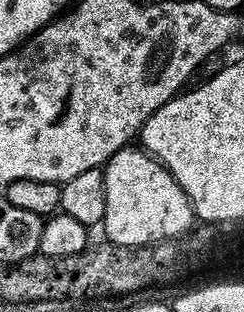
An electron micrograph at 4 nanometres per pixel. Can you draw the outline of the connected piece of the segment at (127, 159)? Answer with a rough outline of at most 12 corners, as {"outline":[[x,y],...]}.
{"outline":[[138,145],[104,164],[111,243],[182,237],[194,206]]}

